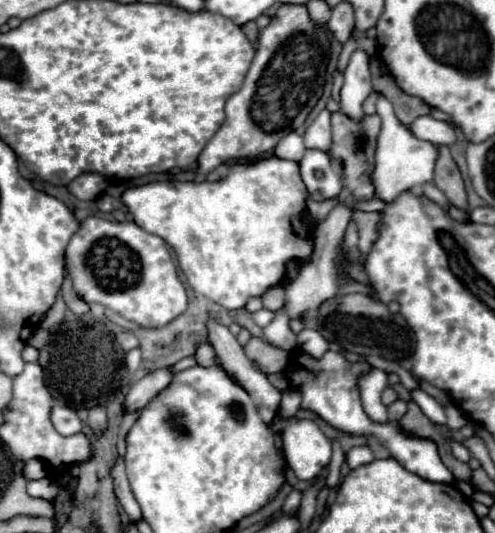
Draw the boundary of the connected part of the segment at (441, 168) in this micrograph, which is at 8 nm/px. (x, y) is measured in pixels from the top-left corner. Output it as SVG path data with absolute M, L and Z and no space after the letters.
M447 146L439 148L439 158L437 158L437 164L435 164L433 182L447 196L449 202L453 202L457 208L467 208L467 194L465 194L463 178L461 178L457 164L453 162Z

